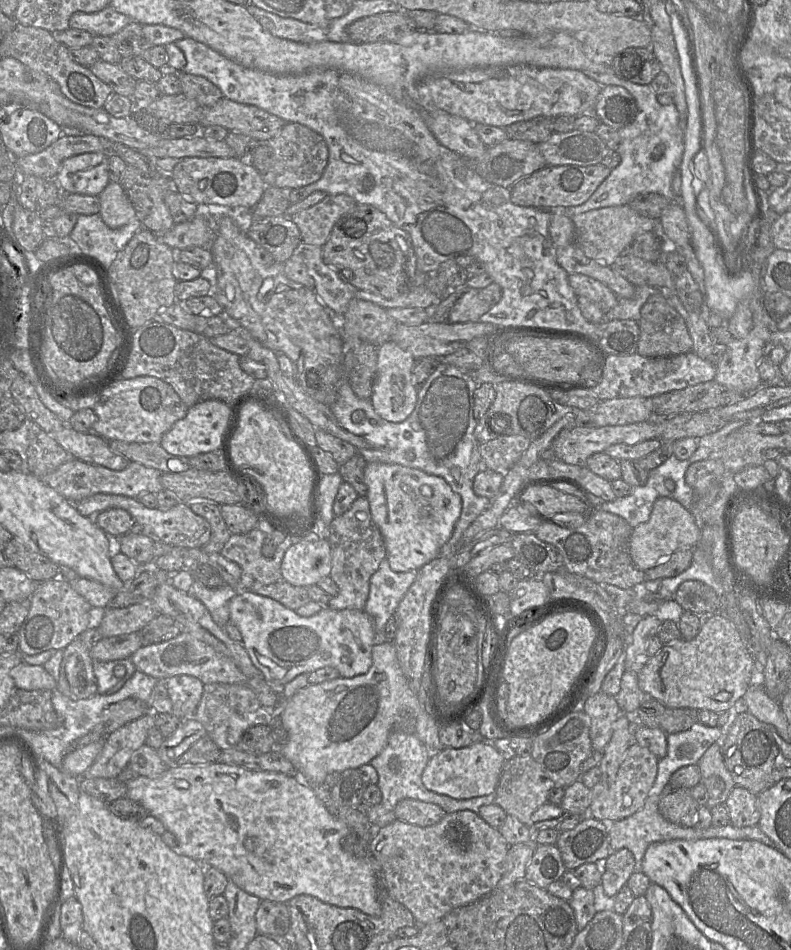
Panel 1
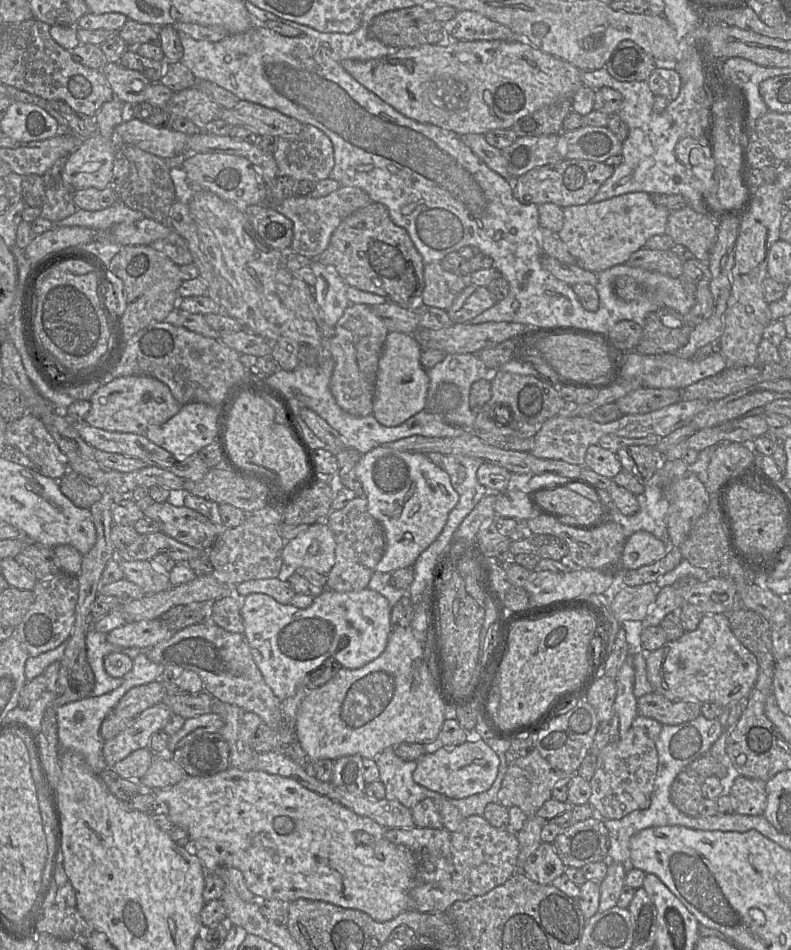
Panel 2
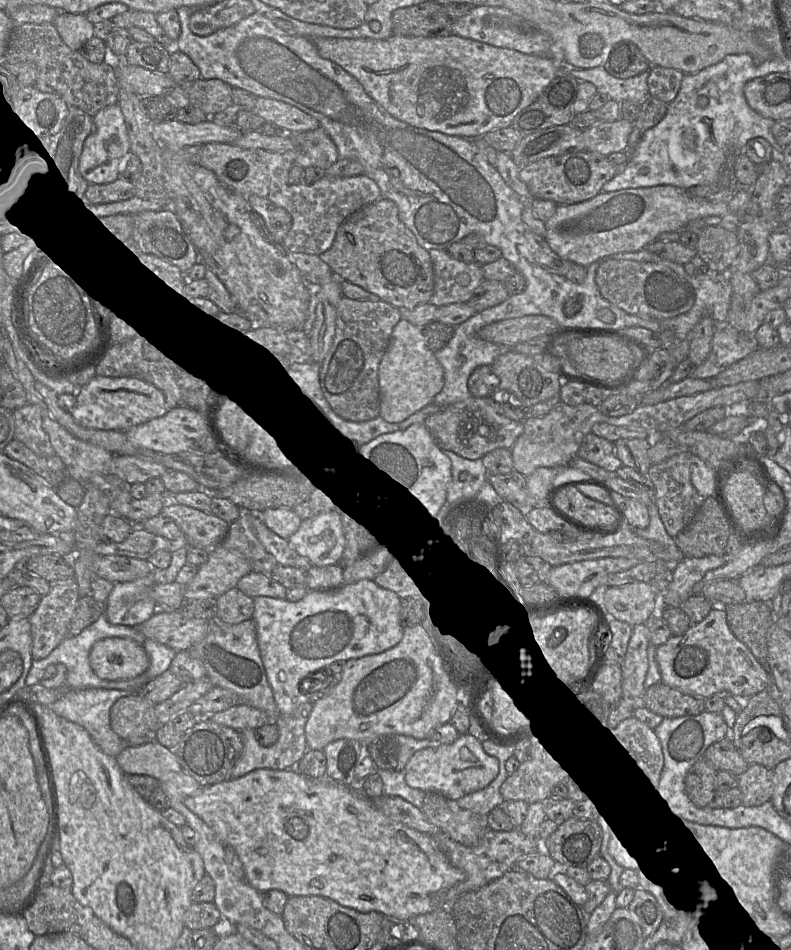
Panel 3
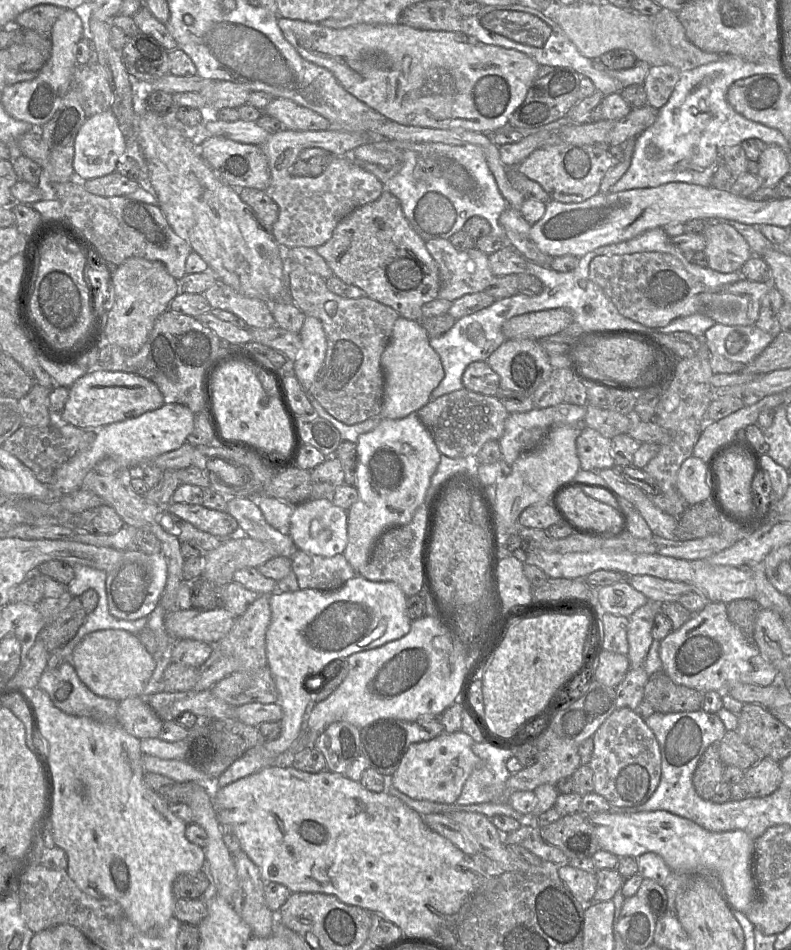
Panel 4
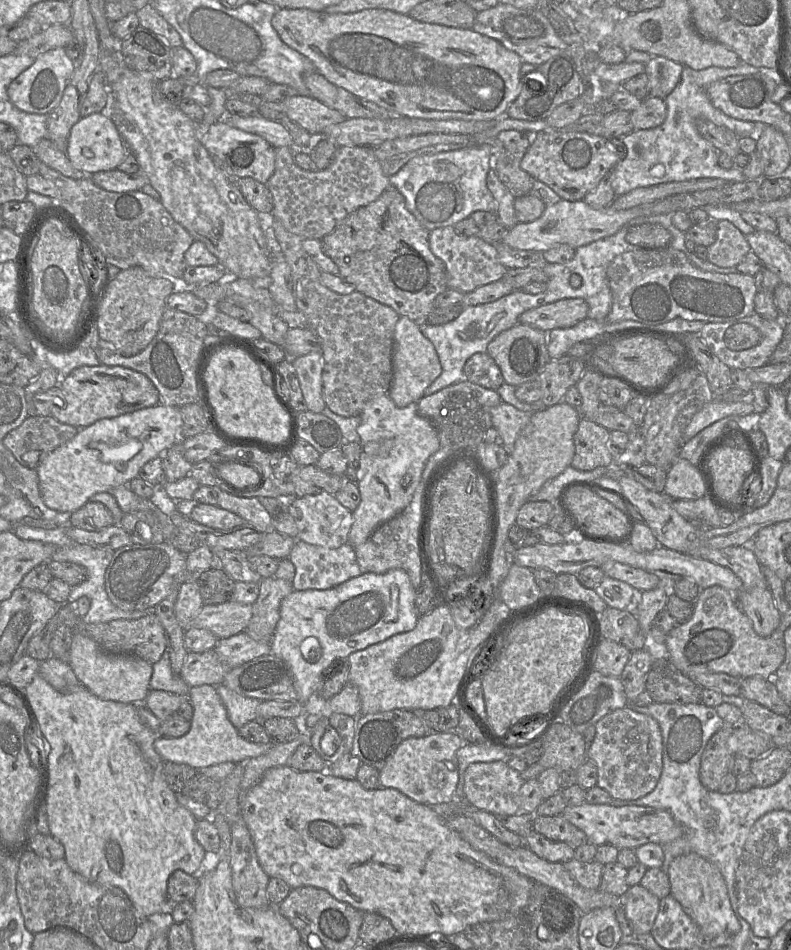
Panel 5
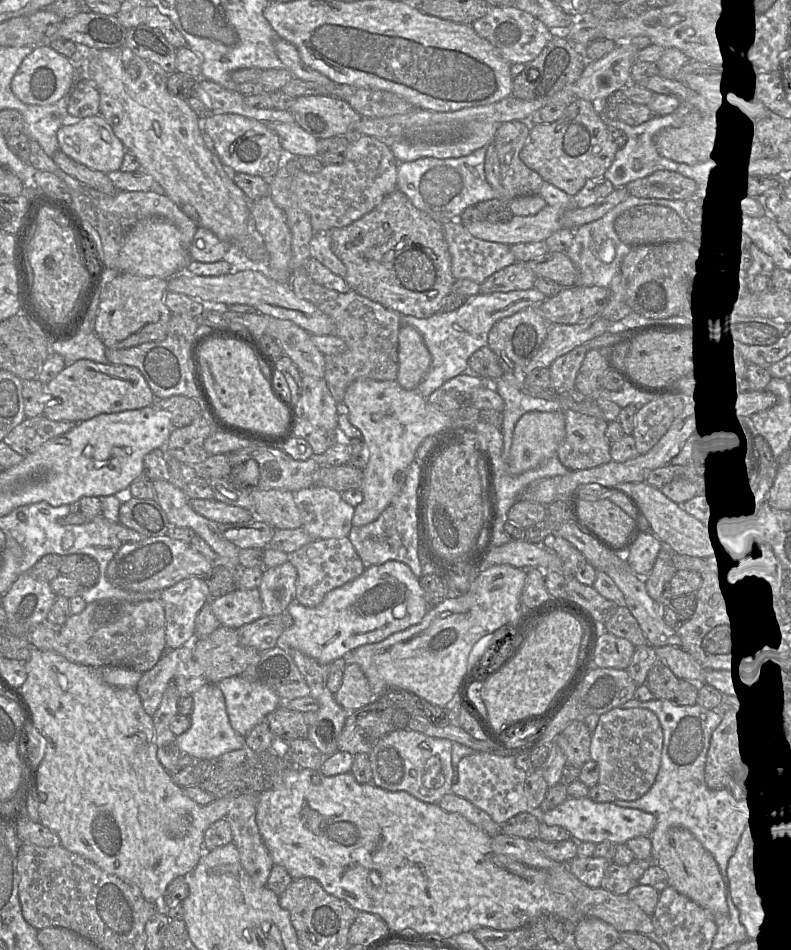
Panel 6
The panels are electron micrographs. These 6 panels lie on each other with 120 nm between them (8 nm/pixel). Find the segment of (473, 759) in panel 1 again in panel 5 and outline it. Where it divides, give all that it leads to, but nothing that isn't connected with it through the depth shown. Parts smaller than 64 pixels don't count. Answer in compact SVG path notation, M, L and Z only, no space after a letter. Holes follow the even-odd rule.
M456 731L430 732L423 737L403 740L379 771L380 787L397 789L410 799L427 806L452 803L459 779L456 752L466 743Z

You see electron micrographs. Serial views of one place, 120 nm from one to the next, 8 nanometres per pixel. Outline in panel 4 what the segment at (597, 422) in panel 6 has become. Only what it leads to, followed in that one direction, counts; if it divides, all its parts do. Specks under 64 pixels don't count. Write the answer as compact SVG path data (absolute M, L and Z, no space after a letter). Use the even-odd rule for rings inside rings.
M587 426L580 427L576 439L576 449L580 469L584 471L599 471L612 468L615 461L612 457L611 439L602 436L596 430Z

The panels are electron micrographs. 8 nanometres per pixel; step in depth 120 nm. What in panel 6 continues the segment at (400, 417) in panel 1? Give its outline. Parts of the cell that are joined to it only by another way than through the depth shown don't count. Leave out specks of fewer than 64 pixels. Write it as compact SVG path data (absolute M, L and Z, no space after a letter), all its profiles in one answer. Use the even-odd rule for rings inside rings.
M401 325L399 329L398 365L397 382L407 390L416 389L430 369L431 354L412 325Z

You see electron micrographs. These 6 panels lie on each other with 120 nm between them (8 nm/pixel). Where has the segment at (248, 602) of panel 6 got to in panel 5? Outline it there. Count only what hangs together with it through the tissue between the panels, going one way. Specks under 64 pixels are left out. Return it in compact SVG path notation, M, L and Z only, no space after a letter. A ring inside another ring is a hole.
M230 600L221 604L203 605L190 625L209 630L218 639L223 639L245 631L252 614L252 605Z

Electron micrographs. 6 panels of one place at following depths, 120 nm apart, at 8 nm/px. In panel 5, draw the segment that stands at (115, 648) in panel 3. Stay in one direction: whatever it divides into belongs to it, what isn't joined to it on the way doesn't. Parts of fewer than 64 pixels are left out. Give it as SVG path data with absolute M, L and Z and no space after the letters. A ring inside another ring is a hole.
M76 633L73 636L67 662L78 680L95 696L103 700L140 704L149 693L153 666L142 658L104 651L92 638Z

